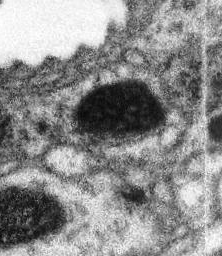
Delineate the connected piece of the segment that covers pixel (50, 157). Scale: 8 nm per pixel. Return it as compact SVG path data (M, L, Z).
M57 144L45 152L41 162L55 174L65 178L77 178L89 172L111 169L103 155L95 157L85 148L70 144Z

